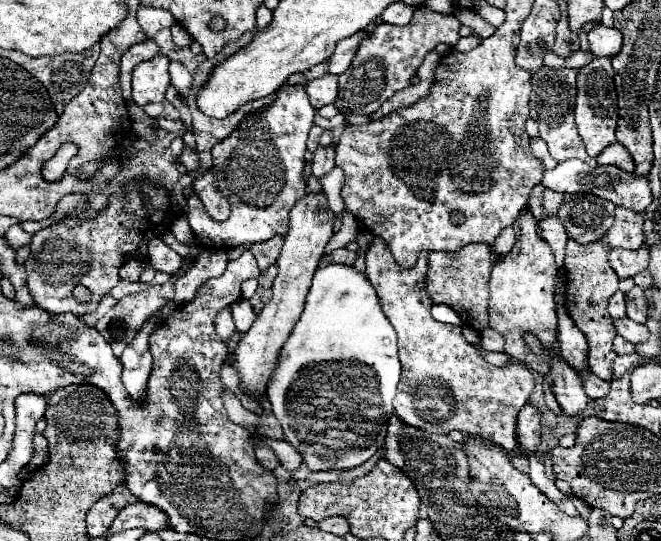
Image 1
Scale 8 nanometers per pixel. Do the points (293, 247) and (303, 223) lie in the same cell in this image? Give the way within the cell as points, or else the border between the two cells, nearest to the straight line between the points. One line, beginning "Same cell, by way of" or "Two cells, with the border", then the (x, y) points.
Same cell, by way of (295, 234)

